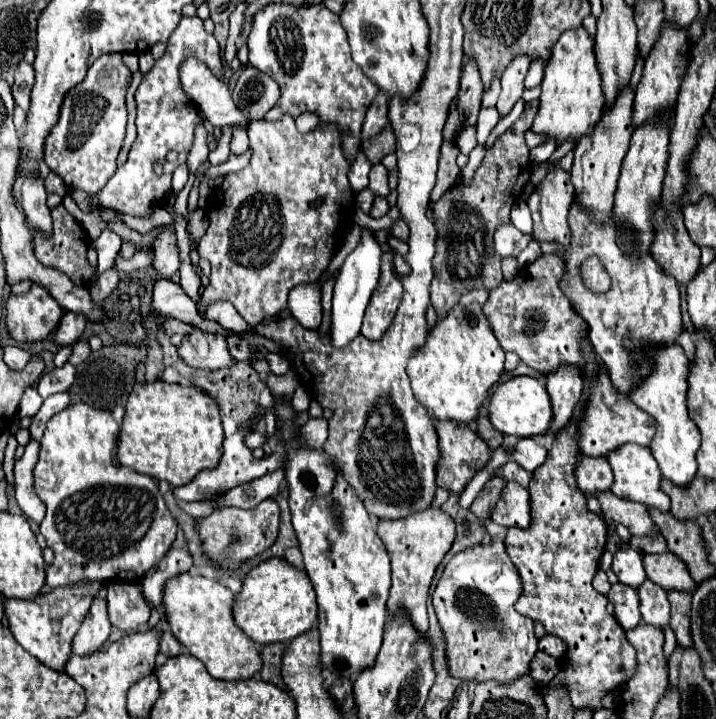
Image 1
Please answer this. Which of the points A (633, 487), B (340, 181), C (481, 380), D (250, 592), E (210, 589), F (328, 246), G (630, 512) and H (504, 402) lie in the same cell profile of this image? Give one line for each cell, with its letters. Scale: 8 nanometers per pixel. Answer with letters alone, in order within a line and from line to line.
A
B F
C
D
E
G
H

